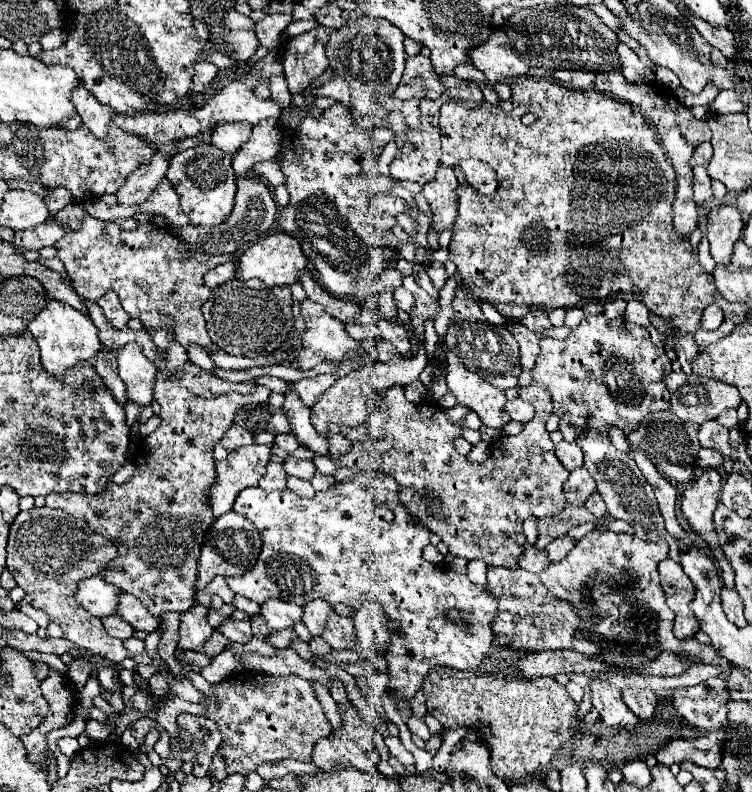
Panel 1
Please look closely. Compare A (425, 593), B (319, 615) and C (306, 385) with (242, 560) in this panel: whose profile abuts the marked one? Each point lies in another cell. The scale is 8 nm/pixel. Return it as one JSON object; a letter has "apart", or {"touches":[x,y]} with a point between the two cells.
{"A":{"touches":[260,542]},"B":"apart","C":"apart"}

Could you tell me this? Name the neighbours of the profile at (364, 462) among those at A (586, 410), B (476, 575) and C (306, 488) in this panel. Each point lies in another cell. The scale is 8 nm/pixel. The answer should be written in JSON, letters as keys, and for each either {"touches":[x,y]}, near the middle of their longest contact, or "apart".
{"A":{"touches":[548,393]},"B":{"touches":[479,560]},"C":"apart"}

